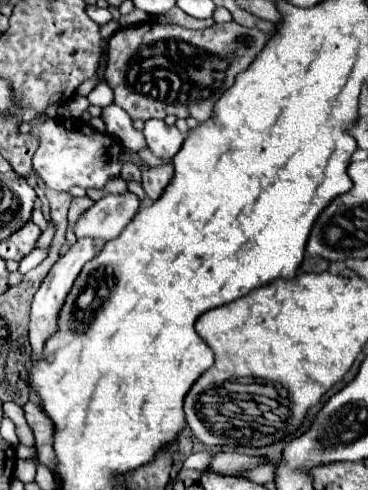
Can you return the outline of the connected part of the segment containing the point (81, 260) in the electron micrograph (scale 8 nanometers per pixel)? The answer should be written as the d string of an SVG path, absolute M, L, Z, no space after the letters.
M93 237L77 239L77 243L73 244L63 257L59 257L59 261L53 265L53 269L41 283L39 291L35 293L35 299L31 305L31 323L29 323L29 339L31 339L31 347L33 347L33 359L37 359L43 353L43 343L49 339L49 335L55 333L57 313L59 313L59 307L63 307L63 299L67 297L67 291L71 291L73 281L77 279L83 265L89 259L93 259L95 255L97 255L97 249L95 249Z

